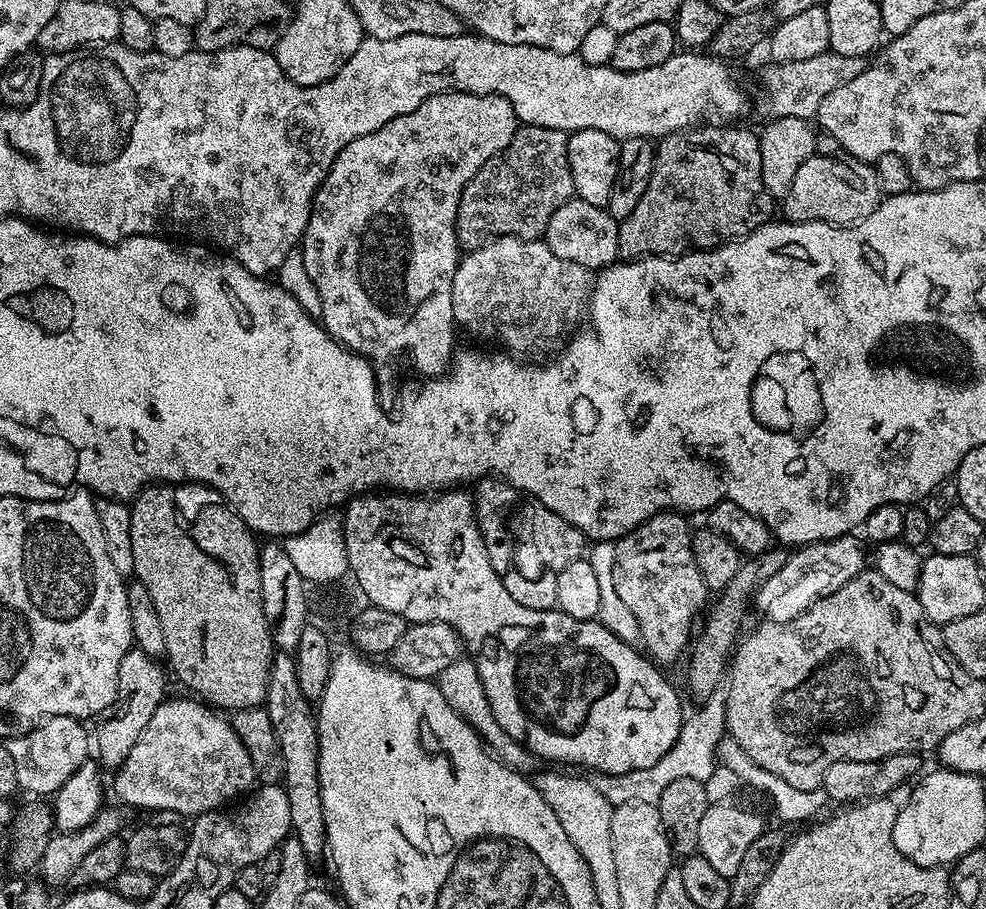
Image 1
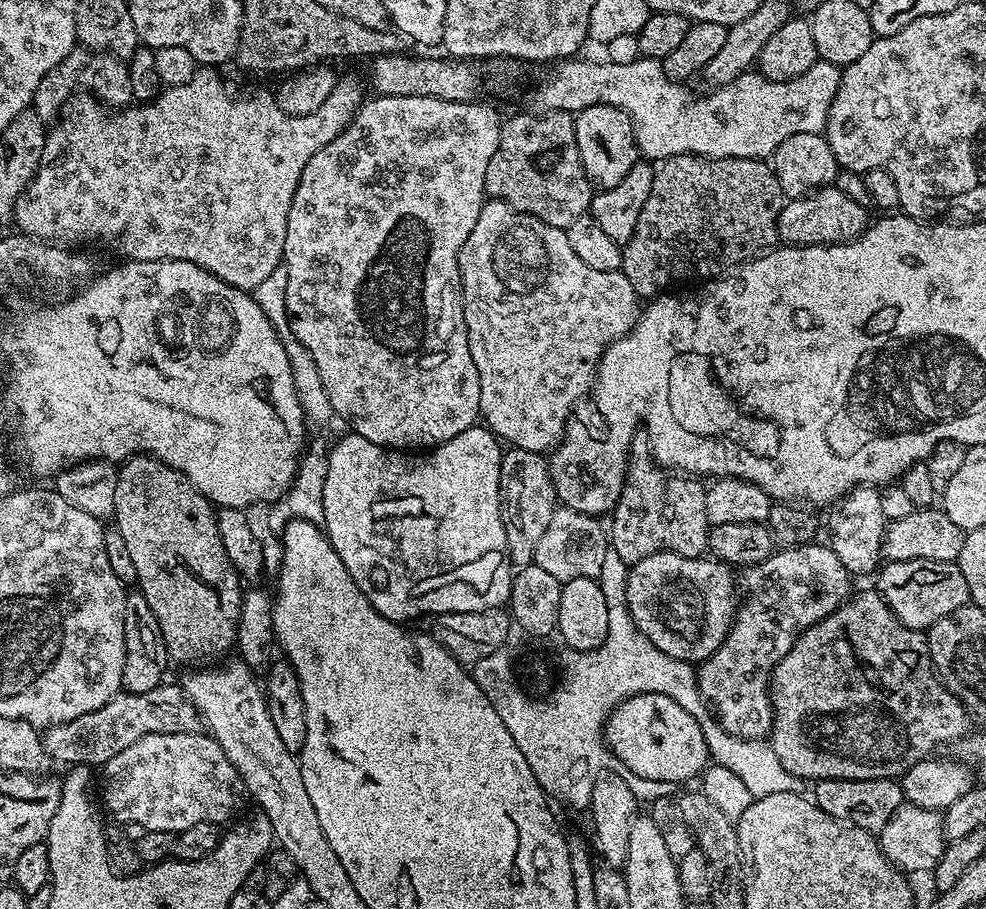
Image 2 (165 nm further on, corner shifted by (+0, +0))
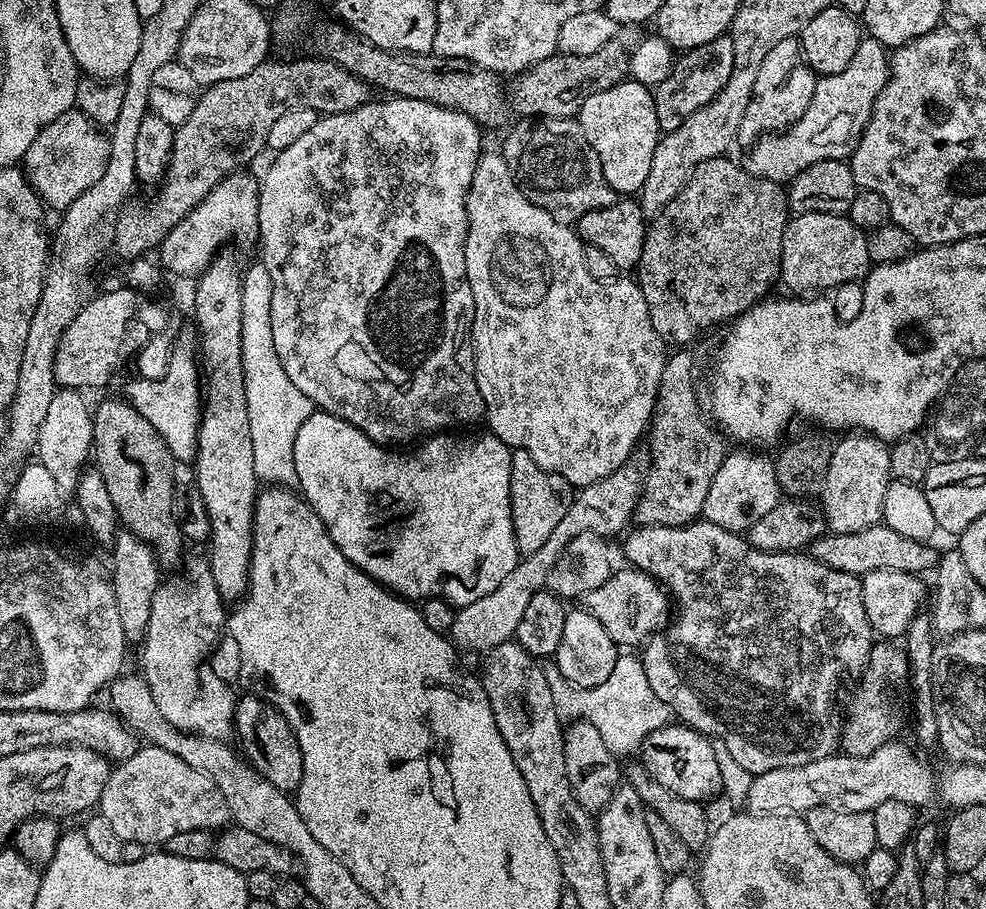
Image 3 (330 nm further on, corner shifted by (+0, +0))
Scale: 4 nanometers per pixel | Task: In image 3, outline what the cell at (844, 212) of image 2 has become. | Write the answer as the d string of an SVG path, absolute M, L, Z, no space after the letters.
M798 212L789 219L782 234L780 280L789 293L820 294L823 288L859 281L869 264L865 229L854 226L847 214Z

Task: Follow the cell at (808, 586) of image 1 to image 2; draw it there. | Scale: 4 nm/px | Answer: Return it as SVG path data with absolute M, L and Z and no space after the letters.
M659 552L642 558L637 564L631 565L626 578L626 606L630 618L634 618L634 626L662 654L670 658L687 660L689 662L702 662L706 657L712 656L718 646L732 629L732 619L736 616L738 607L738 580L729 565L707 555L683 556L673 552Z

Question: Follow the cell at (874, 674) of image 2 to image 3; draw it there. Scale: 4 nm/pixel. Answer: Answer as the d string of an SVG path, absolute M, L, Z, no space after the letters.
M892 642L873 643L872 653L868 655L868 663L859 677L860 685L856 688L856 693L852 696L852 709L843 721L840 729L840 748L850 756L865 756L874 750L878 750L882 745L890 740L897 739L900 728L900 704L896 701L896 687L900 683L908 680L908 657L904 655L899 647L896 648Z

